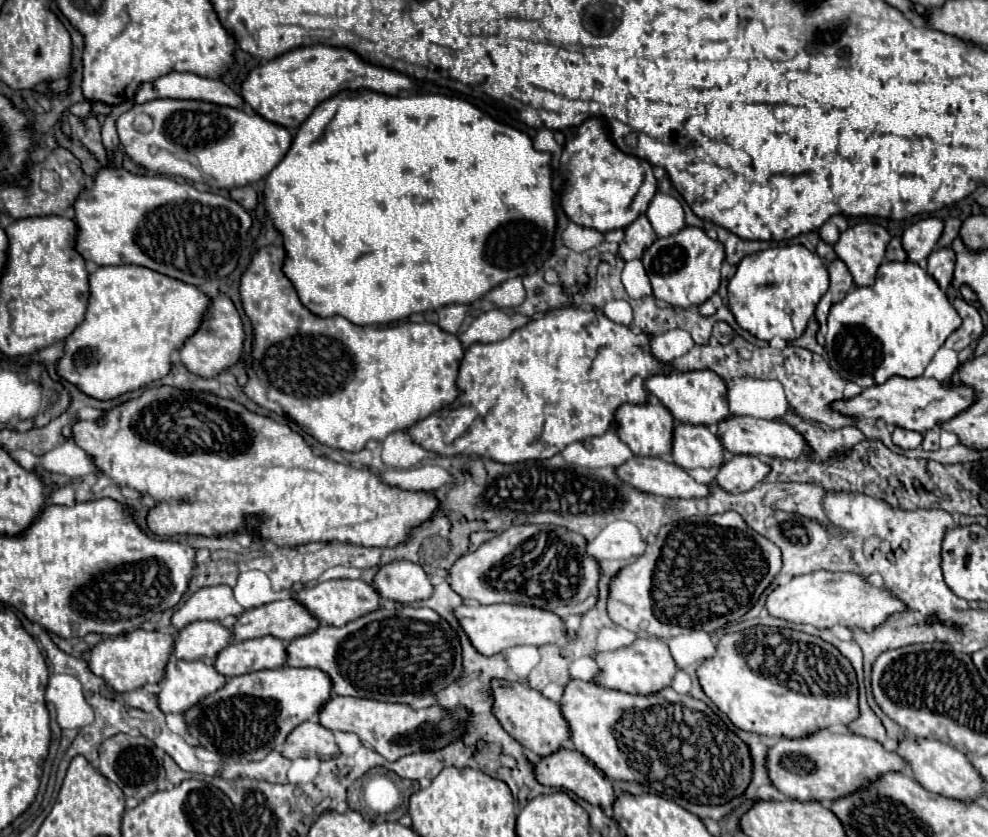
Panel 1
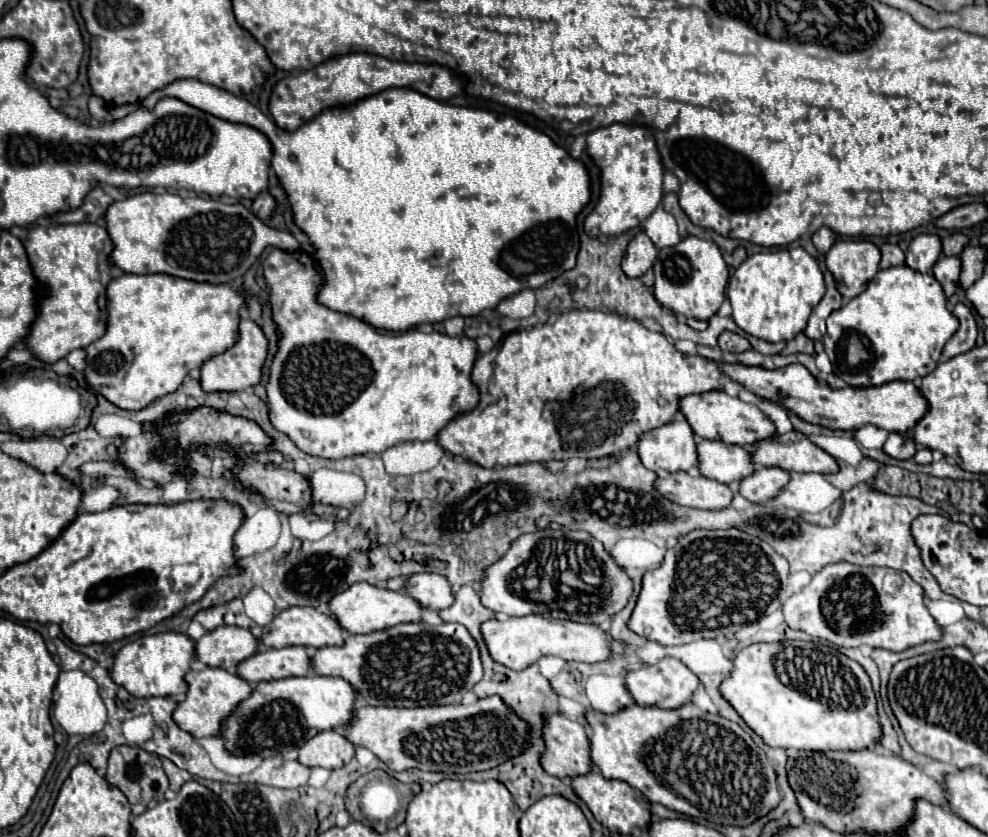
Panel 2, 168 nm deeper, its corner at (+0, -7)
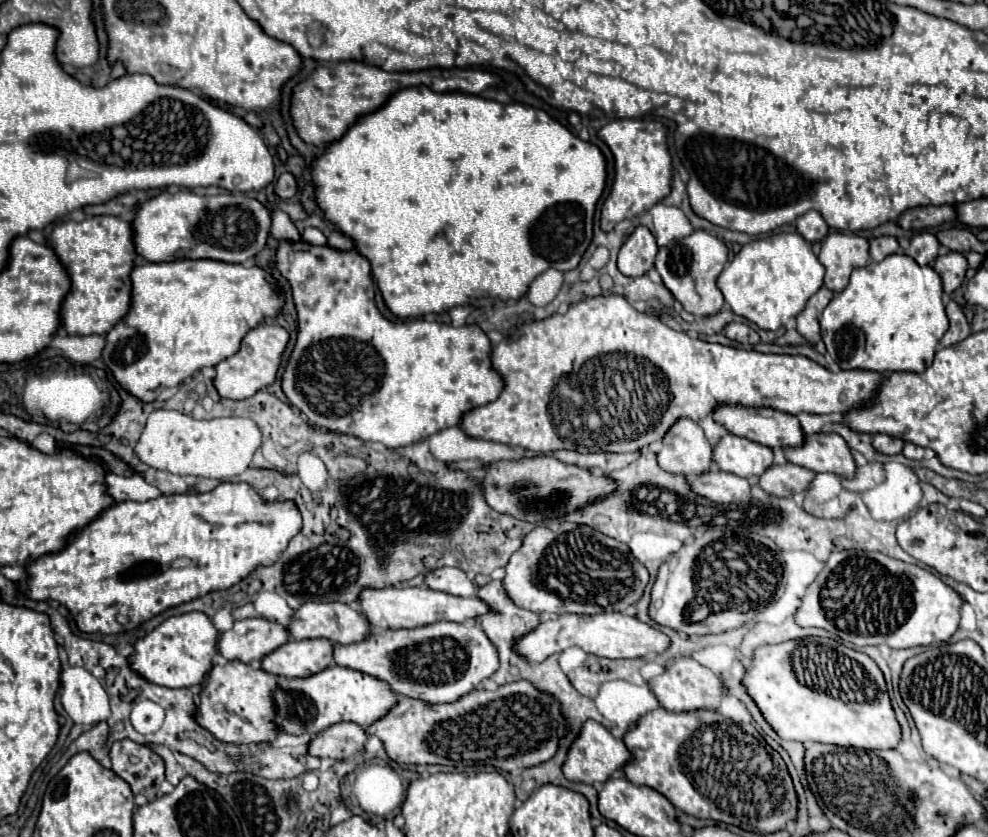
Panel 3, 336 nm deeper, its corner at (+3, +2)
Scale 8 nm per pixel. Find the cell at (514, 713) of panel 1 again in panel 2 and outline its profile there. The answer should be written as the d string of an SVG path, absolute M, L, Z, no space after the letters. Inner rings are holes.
M561 714L547 716L543 736L547 750L541 766L547 774L559 780L569 780L593 770L589 738L581 722L569 720Z

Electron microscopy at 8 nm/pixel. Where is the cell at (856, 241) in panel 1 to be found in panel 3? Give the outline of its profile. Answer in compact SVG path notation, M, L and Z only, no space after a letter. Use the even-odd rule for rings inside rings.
M836 231L824 239L818 259L826 267L824 287L840 293L850 281L850 273L870 263L870 243L866 237Z

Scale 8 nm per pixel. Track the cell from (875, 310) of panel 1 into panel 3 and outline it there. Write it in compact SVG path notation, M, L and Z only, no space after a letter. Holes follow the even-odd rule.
M894 253L880 263L854 269L848 287L838 293L830 305L826 305L820 319L822 341L828 355L840 365L840 369L868 369L876 373L926 371L932 365L936 347L942 335L948 331L948 325L950 321L942 303L940 275L930 267L920 267L912 257L904 253Z

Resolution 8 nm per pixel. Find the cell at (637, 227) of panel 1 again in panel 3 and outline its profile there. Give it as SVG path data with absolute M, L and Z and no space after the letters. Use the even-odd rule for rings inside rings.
M638 225L618 253L618 269L628 277L640 277L654 265L658 245L648 227Z

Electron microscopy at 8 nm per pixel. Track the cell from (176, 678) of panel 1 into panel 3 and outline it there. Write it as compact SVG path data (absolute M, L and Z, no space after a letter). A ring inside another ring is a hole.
M228 661L226 665L214 665L200 691L200 703L196 705L194 719L200 727L208 729L218 741L224 743L260 743L278 737L270 733L270 717L274 717L274 705L270 705L270 689L274 689L276 677L254 669L242 661Z

